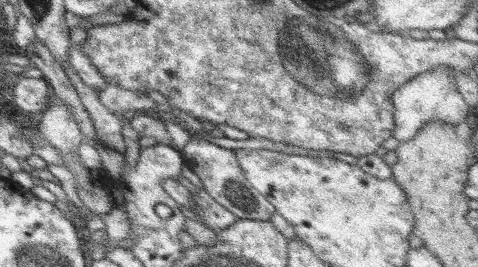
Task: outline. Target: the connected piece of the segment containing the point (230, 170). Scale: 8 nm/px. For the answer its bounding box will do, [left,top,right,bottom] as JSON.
[180,135,274,221]

